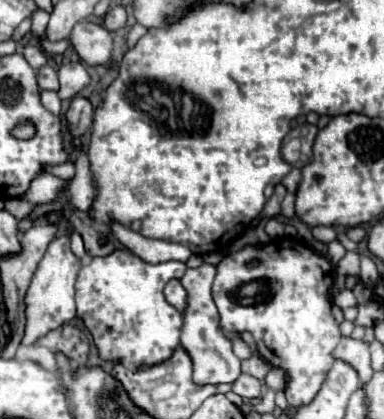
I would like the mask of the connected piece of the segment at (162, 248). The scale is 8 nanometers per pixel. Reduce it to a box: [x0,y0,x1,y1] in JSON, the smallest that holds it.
[111,224,191,264]

